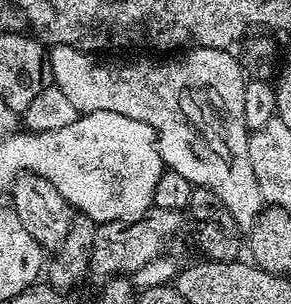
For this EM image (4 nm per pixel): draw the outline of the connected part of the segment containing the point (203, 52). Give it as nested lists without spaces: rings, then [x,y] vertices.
[[[55,44],[48,52],[49,79],[53,87],[60,89],[71,100],[80,114],[108,110],[124,114],[124,118],[136,118],[136,122],[148,122],[158,136],[163,165],[168,166],[171,172],[184,174],[194,187],[212,190],[212,194],[220,198],[223,209],[236,218],[238,228],[253,228],[262,213],[264,201],[260,182],[256,182],[256,174],[252,170],[252,158],[248,158],[251,131],[244,122],[244,86],[248,76],[239,57],[224,48],[192,48],[173,58],[102,59],[106,58],[72,46]]]

